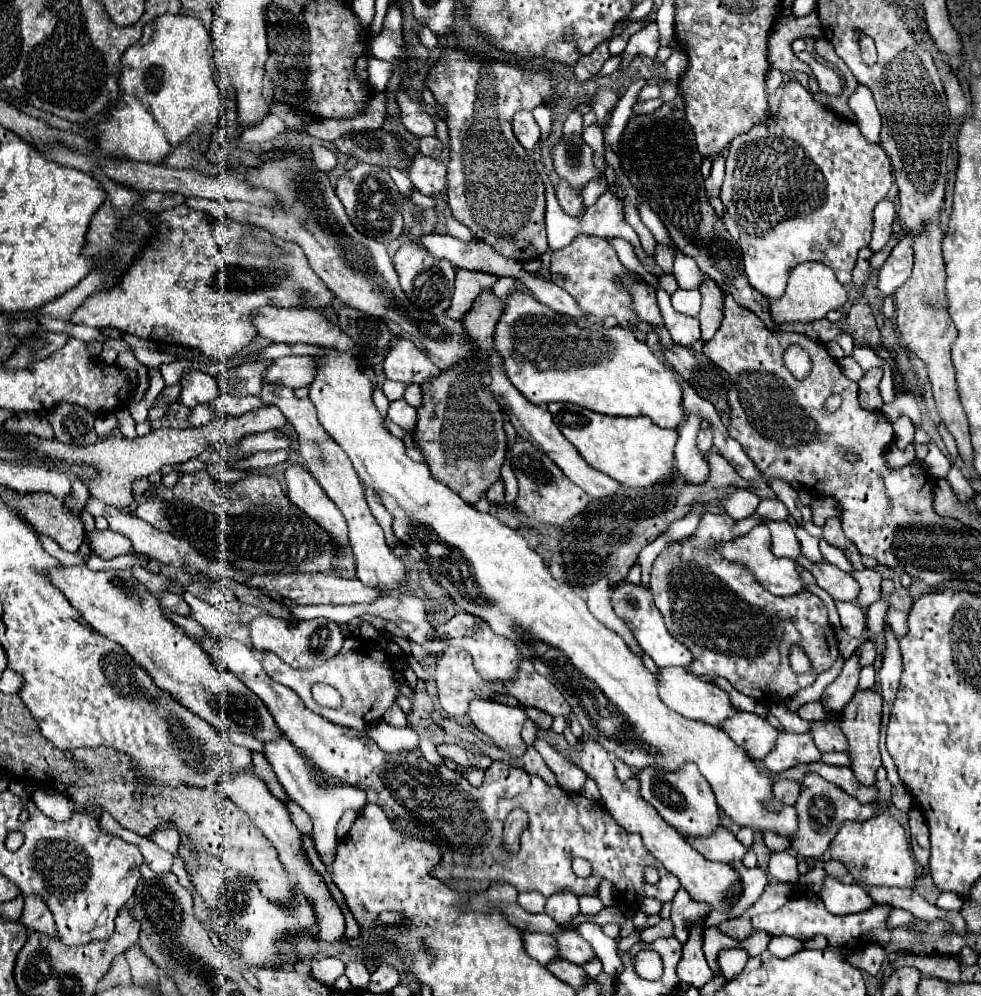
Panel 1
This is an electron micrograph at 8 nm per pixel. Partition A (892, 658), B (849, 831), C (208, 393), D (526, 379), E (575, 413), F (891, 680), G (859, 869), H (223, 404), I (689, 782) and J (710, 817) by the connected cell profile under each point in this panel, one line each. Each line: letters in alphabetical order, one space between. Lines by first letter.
A F
B G
C
D
E
H
I J

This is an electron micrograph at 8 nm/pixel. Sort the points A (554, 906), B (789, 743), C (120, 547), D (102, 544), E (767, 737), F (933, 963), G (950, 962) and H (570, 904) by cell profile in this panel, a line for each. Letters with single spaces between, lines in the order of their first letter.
A H
B
C D
E
F G

